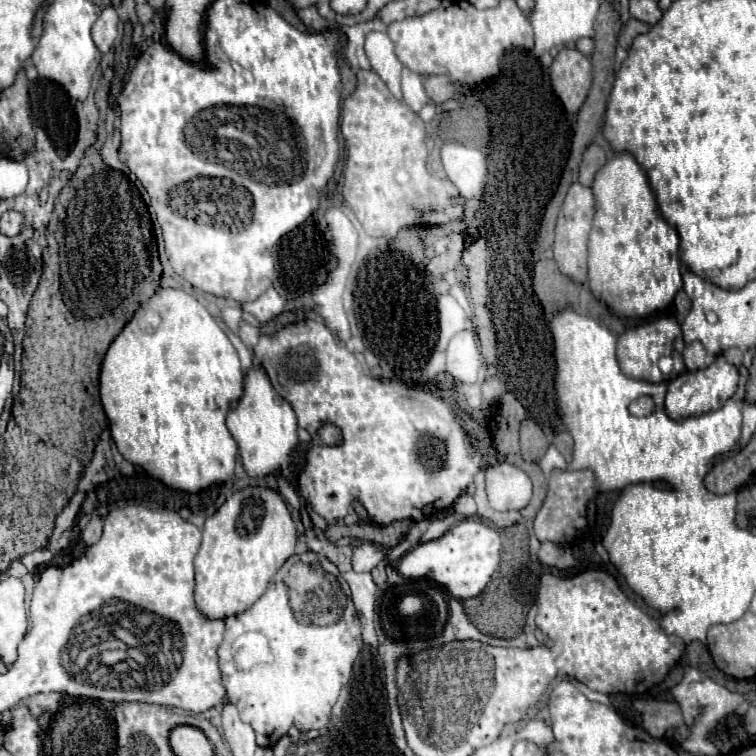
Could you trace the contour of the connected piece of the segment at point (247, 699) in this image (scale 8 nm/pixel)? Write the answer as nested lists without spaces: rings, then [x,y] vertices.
[[[268,587],[266,593],[244,613],[226,617],[226,633],[218,649],[218,659],[228,701],[238,709],[244,723],[256,725],[254,731],[260,739],[258,743],[272,747],[276,745],[274,741],[288,733],[290,727],[306,733],[328,725],[340,689],[350,681],[352,665],[360,655],[360,649],[362,625],[354,603],[348,603],[348,607],[344,607],[344,619],[340,619],[340,623],[332,623],[332,627],[304,627],[304,623],[296,623],[292,609],[288,613],[288,589]]]

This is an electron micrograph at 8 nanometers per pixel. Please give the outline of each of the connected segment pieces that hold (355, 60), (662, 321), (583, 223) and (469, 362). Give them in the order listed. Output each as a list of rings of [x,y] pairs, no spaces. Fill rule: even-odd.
[[[374,19],[374,21],[368,21],[368,23],[358,23],[358,25],[352,25],[352,27],[342,27],[342,33],[346,35],[344,57],[354,71],[370,69],[370,61],[364,53],[364,37],[370,31],[384,31],[384,29],[386,29],[386,25],[380,19]]]
[[[660,315],[660,317],[654,317],[650,321],[644,321],[638,327],[626,329],[618,337],[616,351],[618,351],[618,361],[620,361],[622,371],[626,375],[630,375],[630,377],[636,377],[636,379],[658,383],[658,381],[668,381],[668,379],[680,375],[680,373],[684,373],[684,359],[682,359],[684,339],[682,339],[682,327],[680,327],[680,323],[678,323],[678,319],[674,315]],[[664,355],[668,355],[668,357],[674,359],[674,369],[672,369],[670,375],[664,375],[658,369],[658,359],[664,357]]]
[[[572,183],[564,205],[558,213],[558,223],[556,223],[556,237],[554,237],[554,259],[560,267],[560,271],[574,281],[586,281],[586,259],[588,259],[588,233],[592,229],[592,219],[594,219],[594,193],[590,187],[584,187],[580,183]]]
[[[472,329],[460,331],[446,349],[446,369],[462,383],[474,383],[482,367],[482,355],[478,347],[478,337]]]

